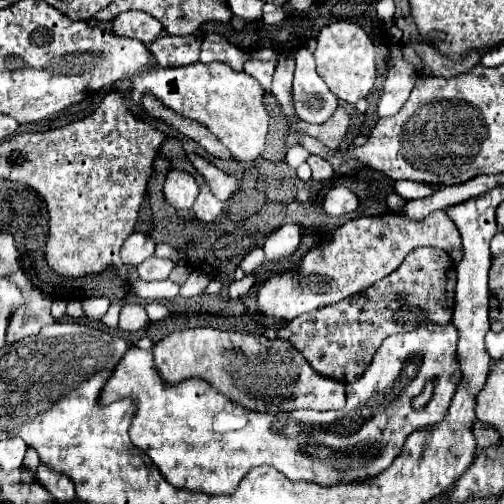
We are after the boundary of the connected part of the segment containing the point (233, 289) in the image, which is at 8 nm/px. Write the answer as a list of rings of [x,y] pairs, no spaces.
[[[248,274],[242,280],[232,282],[230,288],[228,288],[228,294],[230,294],[230,298],[242,298],[242,296],[246,296],[250,292],[252,286],[254,286],[254,274]]]

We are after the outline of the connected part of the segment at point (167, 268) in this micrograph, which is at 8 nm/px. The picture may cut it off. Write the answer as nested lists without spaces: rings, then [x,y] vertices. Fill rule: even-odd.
[[[150,256],[148,260],[144,260],[144,262],[138,266],[138,276],[140,276],[140,280],[146,280],[146,282],[148,282],[148,280],[166,280],[174,266],[176,266],[176,264],[172,264],[172,260]]]

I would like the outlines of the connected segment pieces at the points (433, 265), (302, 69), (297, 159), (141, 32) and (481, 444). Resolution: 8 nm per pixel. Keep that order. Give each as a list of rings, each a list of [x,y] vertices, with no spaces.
[[[418,248],[404,258],[396,272],[372,284],[366,292],[302,314],[282,326],[276,336],[288,340],[320,376],[348,384],[370,366],[380,342],[392,334],[394,326],[448,324],[454,308],[454,286],[456,264],[450,254],[438,248]]]
[[[306,48],[296,52],[292,102],[294,102],[294,114],[308,124],[326,122],[340,106],[338,98],[318,76],[314,56]]]
[[[294,146],[294,148],[290,148],[290,150],[286,152],[286,164],[290,164],[292,168],[298,168],[308,156],[310,156],[310,152],[308,152],[306,148]]]
[[[132,10],[132,12],[122,12],[114,18],[112,32],[122,38],[136,38],[146,46],[150,46],[160,36],[162,26],[156,18],[148,16],[146,12]]]
[[[474,424],[472,434],[474,434],[474,438],[476,438],[476,446],[478,446],[478,448],[488,448],[488,446],[492,446],[492,444],[498,442],[496,430],[490,430],[490,428],[482,426],[482,424]]]

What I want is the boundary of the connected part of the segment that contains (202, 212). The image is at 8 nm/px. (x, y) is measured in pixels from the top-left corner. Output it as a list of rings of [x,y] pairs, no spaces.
[[[204,184],[196,202],[194,202],[194,214],[200,222],[212,222],[220,212],[222,212],[224,204],[220,200],[216,200],[212,194],[210,194],[210,188]]]

